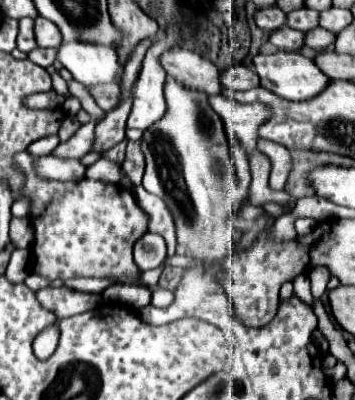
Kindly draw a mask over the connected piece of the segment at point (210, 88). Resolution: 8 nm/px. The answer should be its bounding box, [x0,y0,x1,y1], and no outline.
[159,47,223,95]

